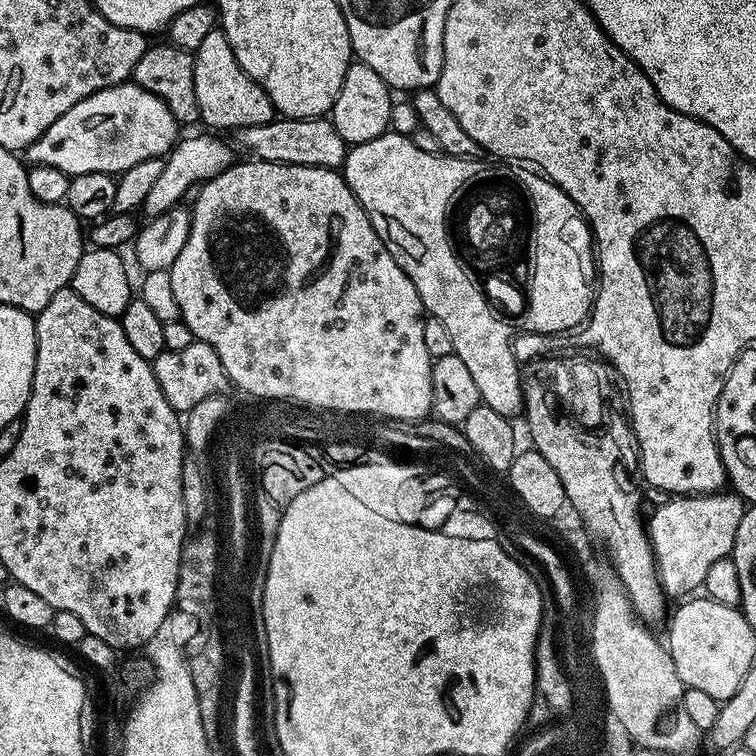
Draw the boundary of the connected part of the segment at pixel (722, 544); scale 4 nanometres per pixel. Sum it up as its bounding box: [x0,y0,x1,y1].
[646,490,746,597]

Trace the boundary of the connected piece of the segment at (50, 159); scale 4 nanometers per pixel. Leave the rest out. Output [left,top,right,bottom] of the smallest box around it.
[26,82,178,178]

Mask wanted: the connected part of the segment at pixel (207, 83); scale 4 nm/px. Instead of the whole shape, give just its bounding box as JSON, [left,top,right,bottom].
[194,30,274,130]

